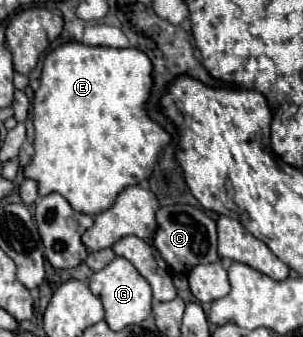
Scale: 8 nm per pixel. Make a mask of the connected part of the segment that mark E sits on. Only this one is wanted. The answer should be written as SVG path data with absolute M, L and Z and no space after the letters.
M70 42L46 56L40 88L36 90L32 106L36 132L34 156L22 170L24 178L38 182L40 196L58 192L76 212L94 216L108 210L124 188L150 178L160 150L170 142L170 134L144 112L152 88L150 72L152 62L138 48L104 48Z

